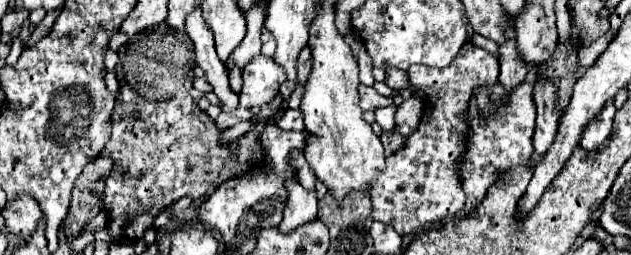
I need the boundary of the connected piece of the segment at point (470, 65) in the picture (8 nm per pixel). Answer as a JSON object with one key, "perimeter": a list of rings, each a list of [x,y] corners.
{"perimeter":[[[468,42],[446,68],[418,64],[408,70],[410,82],[426,92],[426,108],[418,130],[406,138],[406,144],[396,154],[386,158],[384,172],[370,188],[374,220],[394,228],[400,236],[414,236],[464,208],[466,194],[458,168],[468,152],[466,114],[474,88],[498,84],[498,68],[498,60],[490,52]]]}

